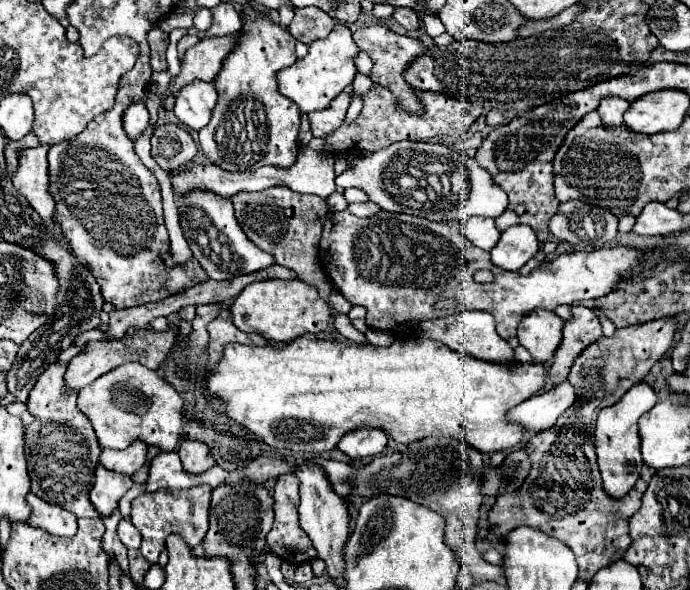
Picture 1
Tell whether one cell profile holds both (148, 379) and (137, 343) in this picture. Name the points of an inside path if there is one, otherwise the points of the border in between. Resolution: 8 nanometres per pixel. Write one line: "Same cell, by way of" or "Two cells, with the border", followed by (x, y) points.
Two cells, with the border (77, 392), (94, 382), (102, 374), (107, 374), (110, 370), (116, 369), (126, 362), (139, 362), (146, 366), (146, 368), (160, 370)

